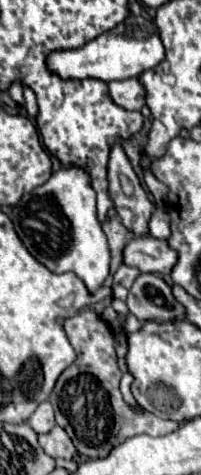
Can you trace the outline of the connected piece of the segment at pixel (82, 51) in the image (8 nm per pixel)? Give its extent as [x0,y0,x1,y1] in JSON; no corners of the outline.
[48,17,164,81]

